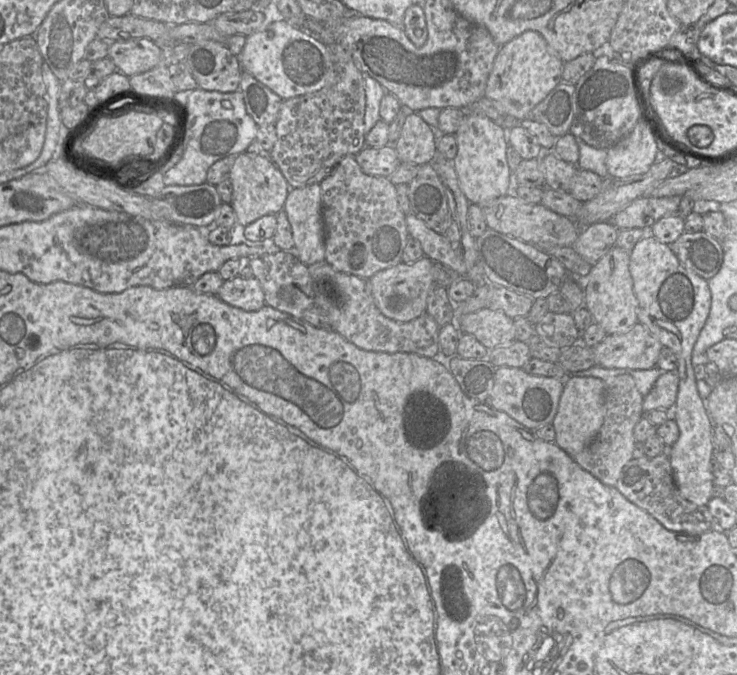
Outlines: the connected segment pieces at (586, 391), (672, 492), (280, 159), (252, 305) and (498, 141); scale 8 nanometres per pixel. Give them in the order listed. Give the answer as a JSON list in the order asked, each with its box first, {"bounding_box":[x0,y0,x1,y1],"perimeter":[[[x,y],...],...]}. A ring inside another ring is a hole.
[{"bounding_box":[552,377,605,457],"perimeter":[[[568,377],[564,381],[557,413],[552,425],[555,443],[571,457],[575,456],[597,436],[605,415],[605,383],[597,377]]]},{"bounding_box":[615,454,719,535],"perimeter":[[[667,454],[655,457],[632,458],[623,467],[615,488],[630,502],[654,517],[667,530],[700,535],[719,530],[717,522],[707,505],[698,506],[683,498],[674,481],[673,470]]]},{"bounding_box":[268,42,366,188],"perimeter":[[[334,42],[326,47],[336,71],[335,81],[317,92],[283,100],[275,123],[277,141],[268,154],[287,180],[290,188],[301,188],[314,183],[320,185],[342,158],[348,155],[356,156],[366,147],[364,125],[366,94],[363,73],[354,63],[350,53],[340,44]]]},{"bounding_box":[216,276,265,311],"perimeter":[[[237,276],[226,280],[216,296],[223,302],[245,311],[256,311],[265,306],[263,289],[255,277],[244,279]]]},{"bounding_box":[452,111,513,206],"perimeter":[[[466,111],[466,118],[454,135],[458,151],[452,162],[459,187],[470,203],[484,206],[512,191],[513,173],[506,157],[508,131],[483,115]]]}]

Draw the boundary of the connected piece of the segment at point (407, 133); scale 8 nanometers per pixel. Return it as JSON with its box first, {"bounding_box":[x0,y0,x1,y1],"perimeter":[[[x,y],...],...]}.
{"bounding_box":[394,113,438,164],"perimeter":[[[418,113],[410,114],[394,147],[403,163],[430,164],[437,154],[438,128],[429,126]]]}

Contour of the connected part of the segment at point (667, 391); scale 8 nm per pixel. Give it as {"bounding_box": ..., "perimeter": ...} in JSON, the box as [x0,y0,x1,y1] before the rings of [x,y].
{"bounding_box":[643,371,679,413],"perimeter":[[[676,371],[662,373],[649,393],[643,399],[644,413],[655,409],[672,412],[675,405],[679,387],[679,377]]]}

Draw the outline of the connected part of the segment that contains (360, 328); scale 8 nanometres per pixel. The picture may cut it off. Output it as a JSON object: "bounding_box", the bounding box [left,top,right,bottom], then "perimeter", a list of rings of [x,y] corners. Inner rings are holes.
{"bounding_box":[308,260,440,358],"perimeter":[[[325,260],[308,266],[314,291],[314,304],[328,317],[331,330],[337,332],[358,348],[374,352],[407,352],[433,358],[439,352],[438,335],[440,326],[428,314],[409,322],[397,322],[384,316],[377,308],[368,279],[335,270]]]}

